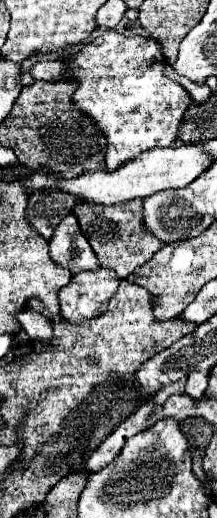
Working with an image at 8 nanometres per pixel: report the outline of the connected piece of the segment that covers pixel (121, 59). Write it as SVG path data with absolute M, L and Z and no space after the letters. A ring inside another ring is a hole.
M105 31L101 37L85 45L73 59L67 61L73 69L73 79L79 83L79 89L73 93L73 105L87 113L97 127L107 135L107 169L119 169L123 161L139 157L139 153L153 147L171 147L177 137L177 129L183 121L183 113L191 103L189 93L169 77L163 69L167 61L163 59L161 45L145 37L125 37L111 31Z

